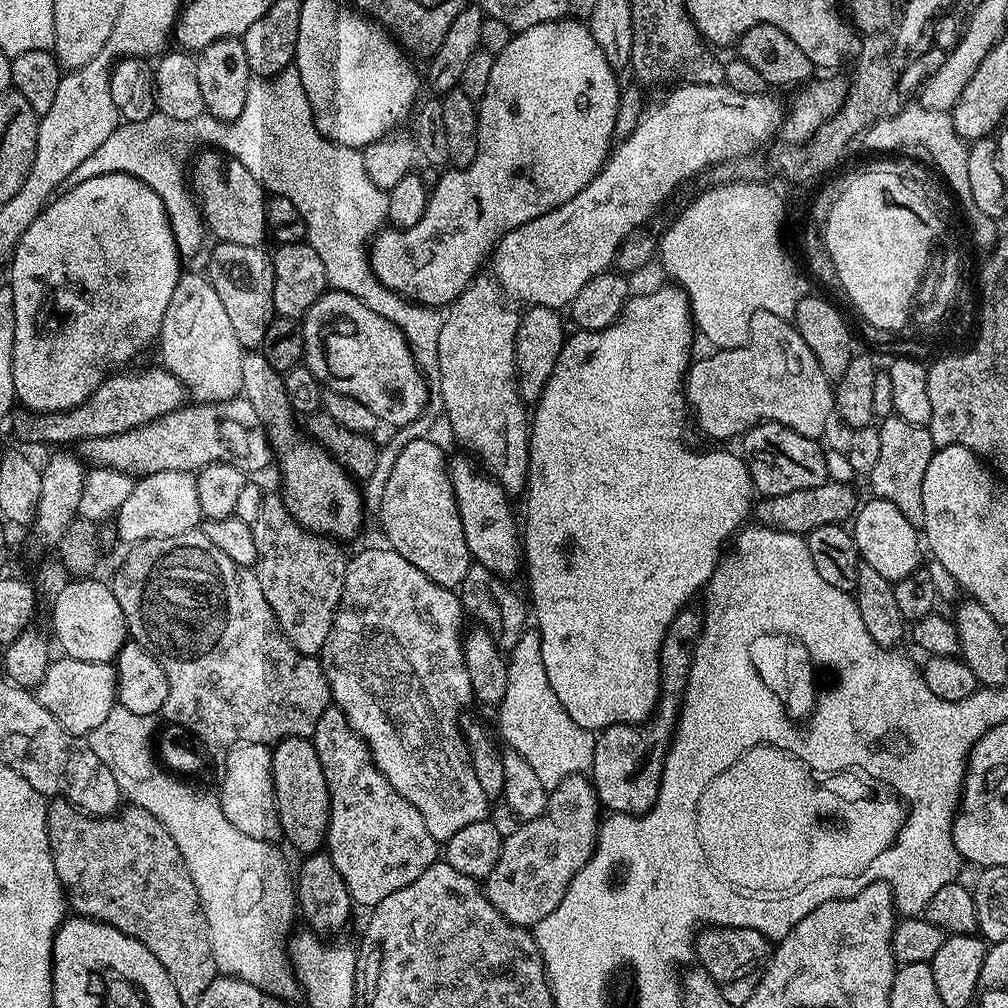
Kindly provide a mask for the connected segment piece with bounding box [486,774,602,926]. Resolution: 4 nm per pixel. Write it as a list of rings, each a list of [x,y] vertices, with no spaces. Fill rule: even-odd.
[[[587,775],[568,776],[557,788],[551,789],[548,807],[534,820],[525,820],[512,833],[503,837],[500,846],[500,857],[494,870],[486,878],[488,900],[495,908],[515,924],[534,926],[562,902],[574,874],[586,866],[592,853],[597,849],[597,837],[602,823],[602,805],[597,799],[596,790]]]

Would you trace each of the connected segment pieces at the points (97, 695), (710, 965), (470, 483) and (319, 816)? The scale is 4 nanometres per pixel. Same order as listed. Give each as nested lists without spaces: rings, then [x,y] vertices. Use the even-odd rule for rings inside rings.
[[[67,658],[53,659],[48,665],[42,682],[35,689],[36,699],[62,722],[66,730],[75,736],[87,737],[110,714],[112,708],[118,704],[118,681],[116,670],[112,664],[99,664],[98,662],[82,662]]]
[[[708,926],[694,940],[694,956],[699,967],[708,972],[721,988],[723,997],[733,1006],[743,1006],[750,994],[754,994],[754,986],[758,986],[762,978],[769,955],[770,942],[758,934],[758,930],[749,928]]]
[[[457,471],[452,482],[468,555],[479,567],[490,570],[495,576],[509,578],[522,568],[522,536],[518,531],[518,520],[508,509],[509,497],[504,489],[495,480],[477,472]]]
[[[288,736],[279,741],[272,748],[272,773],[283,839],[303,854],[321,851],[328,838],[328,787],[311,739]]]

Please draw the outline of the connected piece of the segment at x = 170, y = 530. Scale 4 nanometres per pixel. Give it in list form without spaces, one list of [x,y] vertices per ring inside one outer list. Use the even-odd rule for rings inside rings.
[[[178,470],[139,477],[133,483],[130,496],[114,516],[117,534],[128,540],[129,545],[150,538],[170,538],[174,534],[186,534],[193,531],[201,520],[196,476]]]

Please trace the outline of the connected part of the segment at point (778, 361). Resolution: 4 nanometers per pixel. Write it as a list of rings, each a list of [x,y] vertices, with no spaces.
[[[758,310],[750,319],[748,343],[740,348],[713,351],[705,360],[697,359],[689,367],[686,377],[686,400],[696,411],[696,420],[708,436],[716,440],[728,440],[731,436],[743,437],[749,428],[765,422],[781,424],[806,438],[819,441],[828,428],[828,419],[834,416],[834,384],[818,364],[818,358],[796,329],[795,323]]]

